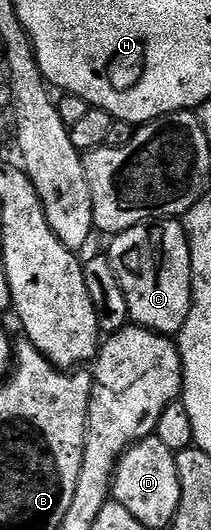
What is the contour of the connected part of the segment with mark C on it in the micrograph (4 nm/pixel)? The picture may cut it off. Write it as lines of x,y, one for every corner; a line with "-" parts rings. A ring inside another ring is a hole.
176,217
139,223
121,231
111,242
112,248
107,248
106,254
114,265
114,273
118,273
122,293
126,293
129,320
137,327
145,327
160,335
179,336
182,325
186,325
186,317
190,317
192,304
192,245
185,224

